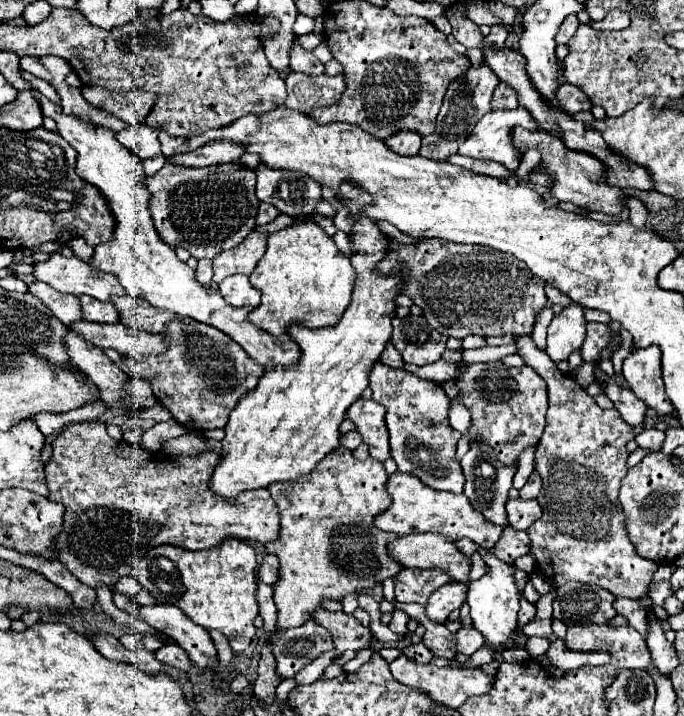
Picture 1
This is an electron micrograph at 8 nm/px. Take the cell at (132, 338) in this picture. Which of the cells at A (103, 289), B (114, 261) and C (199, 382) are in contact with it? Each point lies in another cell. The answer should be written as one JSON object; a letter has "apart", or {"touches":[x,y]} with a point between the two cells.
{"A":"apart","B":"apart","C":{"touches":[150,355]}}

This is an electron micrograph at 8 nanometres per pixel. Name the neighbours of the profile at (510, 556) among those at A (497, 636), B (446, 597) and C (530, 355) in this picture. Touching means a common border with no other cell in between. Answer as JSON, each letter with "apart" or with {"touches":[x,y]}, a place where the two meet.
{"A":{"touches":[499,558]},"B":"apart","C":{"touches":[530,540]}}

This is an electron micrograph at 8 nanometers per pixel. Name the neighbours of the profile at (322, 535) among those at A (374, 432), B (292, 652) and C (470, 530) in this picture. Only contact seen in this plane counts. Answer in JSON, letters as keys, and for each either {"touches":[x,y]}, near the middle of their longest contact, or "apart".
{"A":{"touches":[375,458]},"B":{"touches":[294,627]},"C":{"touches":[385,510]}}

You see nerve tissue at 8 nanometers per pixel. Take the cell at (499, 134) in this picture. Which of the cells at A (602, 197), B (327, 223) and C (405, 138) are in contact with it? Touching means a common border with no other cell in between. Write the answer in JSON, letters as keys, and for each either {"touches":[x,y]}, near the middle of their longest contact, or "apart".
{"A":{"touches":[524,129]},"B":"apart","C":"apart"}

